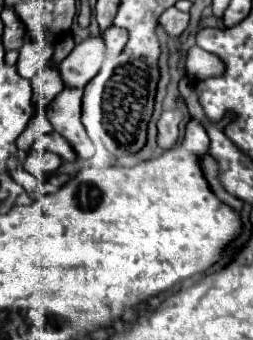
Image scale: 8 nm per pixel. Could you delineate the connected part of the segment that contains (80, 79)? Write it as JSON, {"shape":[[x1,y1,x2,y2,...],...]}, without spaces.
{"shape":[[89,36,73,48,73,52,61,62,61,78,65,86,83,88,101,68,105,58,105,42,99,36]]}

